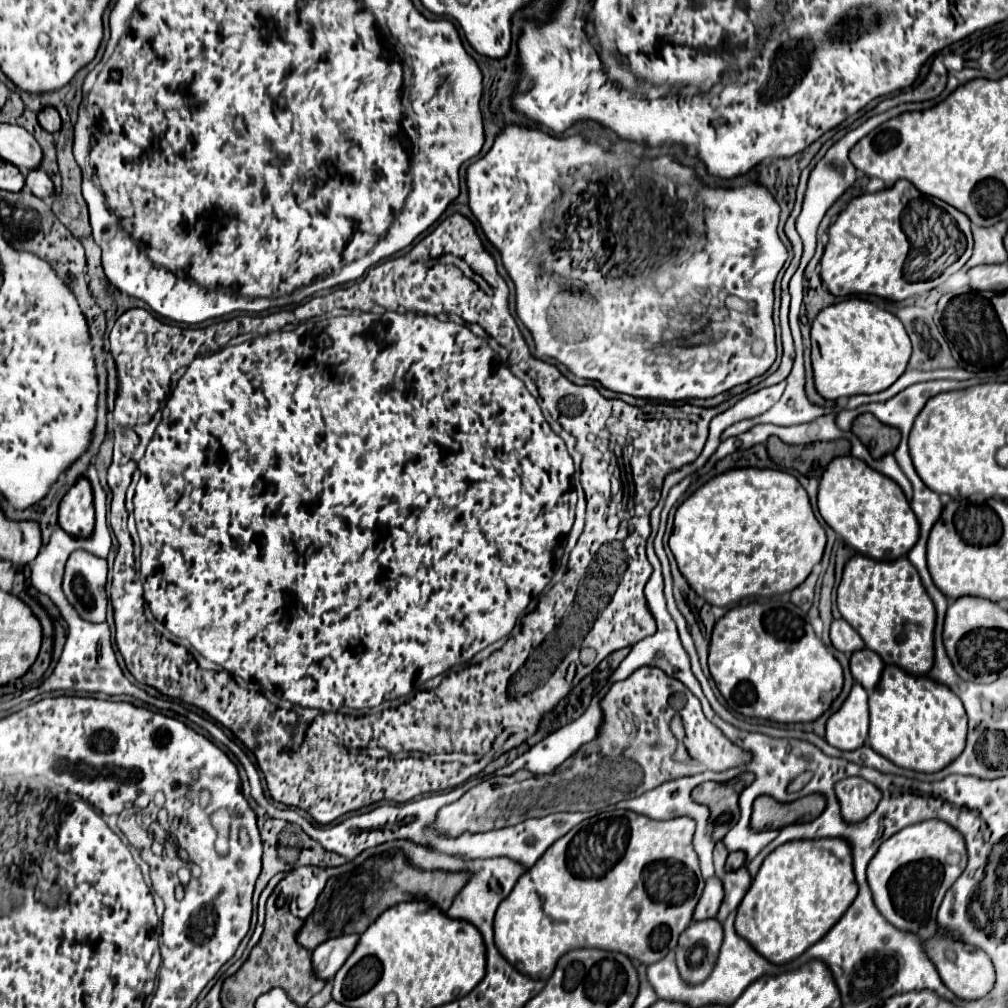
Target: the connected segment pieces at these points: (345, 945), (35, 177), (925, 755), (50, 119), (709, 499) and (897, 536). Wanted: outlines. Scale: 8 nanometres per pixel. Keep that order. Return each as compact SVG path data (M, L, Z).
M342 935L328 939L320 947L316 947L312 953L312 967L316 977L330 981L336 975L336 971L342 967L342 963L348 959L352 949L356 947L356 941L358 935Z
M34 169L28 173L26 177L26 187L40 199L46 199L46 197L52 197L54 195L54 183L52 179L46 175L46 171L42 169Z
M886 665L868 705L870 747L902 769L936 773L964 751L968 729L964 705L946 685L936 683L930 677L910 675L896 665Z
M54 107L42 109L42 111L38 113L38 121L40 121L40 125L42 125L48 133L58 133L58 131L60 131L60 125L62 125L60 115L58 115L58 111L56 111Z
M756 467L726 471L702 485L678 507L674 533L670 535L670 549L680 573L706 603L718 607L754 595L772 597L796 589L812 573L812 567L820 563L824 547L824 527L818 523L810 499L798 479L784 471Z
M852 455L836 457L826 467L818 491L818 511L850 547L876 561L906 557L920 537L920 525L916 523L916 515L912 515L902 489Z

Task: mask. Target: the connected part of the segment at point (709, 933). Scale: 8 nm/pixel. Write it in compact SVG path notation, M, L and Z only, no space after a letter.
M716 919L692 921L680 935L676 947L676 965L688 985L702 983L716 963L722 945L722 925Z

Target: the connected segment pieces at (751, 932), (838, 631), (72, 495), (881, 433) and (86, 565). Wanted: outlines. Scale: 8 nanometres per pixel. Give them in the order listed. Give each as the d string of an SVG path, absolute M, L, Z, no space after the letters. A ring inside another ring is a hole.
M802 839L774 849L752 879L736 911L736 933L770 963L788 963L820 941L844 915L858 893L848 843L842 839Z
M844 619L832 621L830 639L832 639L832 645L842 653L854 653L854 651L864 649L864 641Z
M80 479L62 499L58 525L74 539L88 537L94 527L94 505L92 487L88 479Z
M864 413L860 415L854 425L852 425L852 433L870 447L872 457L880 459L888 453L894 453L898 443L900 443L900 431L894 427L888 427L884 423L880 423L874 415Z
M74 551L66 563L64 595L84 621L106 621L106 571L106 561L88 551Z

